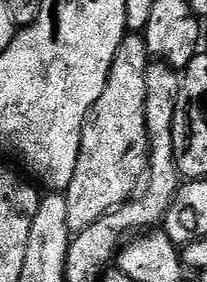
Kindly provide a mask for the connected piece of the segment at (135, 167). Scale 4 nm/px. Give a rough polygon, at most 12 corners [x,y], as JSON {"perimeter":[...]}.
{"perimeter":[[126,33],[64,191],[73,234],[149,173],[144,37]]}

